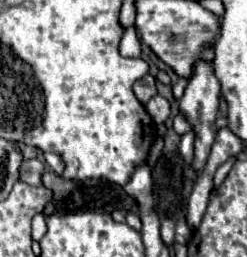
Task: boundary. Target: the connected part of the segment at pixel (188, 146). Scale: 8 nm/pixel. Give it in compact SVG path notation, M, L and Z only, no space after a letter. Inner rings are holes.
M188 131L186 135L182 135L182 141L180 141L180 153L182 153L182 157L184 157L186 165L190 165L190 161L192 161L192 151L194 151L194 135L196 135L196 133Z

